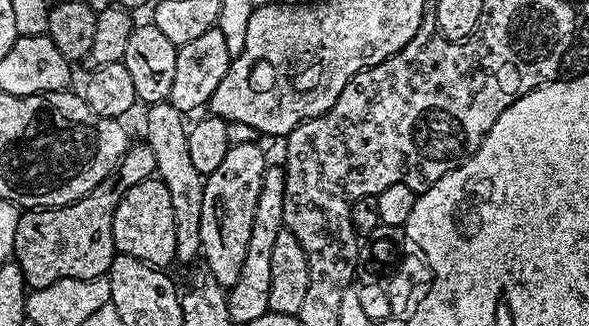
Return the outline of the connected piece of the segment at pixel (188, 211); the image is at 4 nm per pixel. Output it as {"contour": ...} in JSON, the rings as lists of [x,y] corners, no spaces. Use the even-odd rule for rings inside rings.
{"contour":[[[170,101],[151,102],[146,110],[145,145],[152,148],[152,156],[156,156],[158,165],[156,174],[168,188],[168,196],[172,196],[172,208],[176,216],[176,259],[179,263],[190,262],[199,257],[200,244],[200,208],[204,200],[206,187],[204,176],[196,172],[192,164],[192,156],[188,156],[188,122],[185,122],[183,111],[177,110]]]}

